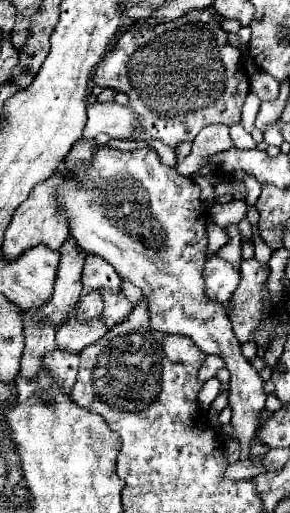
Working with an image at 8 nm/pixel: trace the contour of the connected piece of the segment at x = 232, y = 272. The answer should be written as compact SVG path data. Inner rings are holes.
M213 253L203 269L205 277L205 289L207 295L215 301L229 301L233 289L239 285L239 271L225 259L221 259L217 253Z

